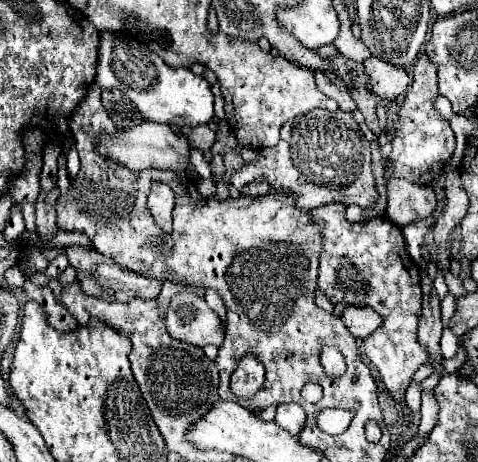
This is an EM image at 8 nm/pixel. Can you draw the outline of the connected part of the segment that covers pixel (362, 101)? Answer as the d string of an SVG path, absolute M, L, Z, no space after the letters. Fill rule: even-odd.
M350 90L350 94L352 94L352 98L356 100L358 110L364 114L368 128L370 128L376 136L380 136L382 130L380 130L380 122L378 122L378 116L376 116L376 108L378 108L378 104L384 104L384 102L388 104L388 100L376 96L376 94L370 92L370 90Z

